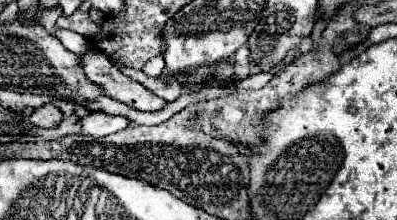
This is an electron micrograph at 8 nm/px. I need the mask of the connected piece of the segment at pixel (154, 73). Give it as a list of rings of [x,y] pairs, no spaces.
[[[161,55],[151,58],[143,67],[143,72],[151,77],[157,78],[165,68],[165,62]]]

